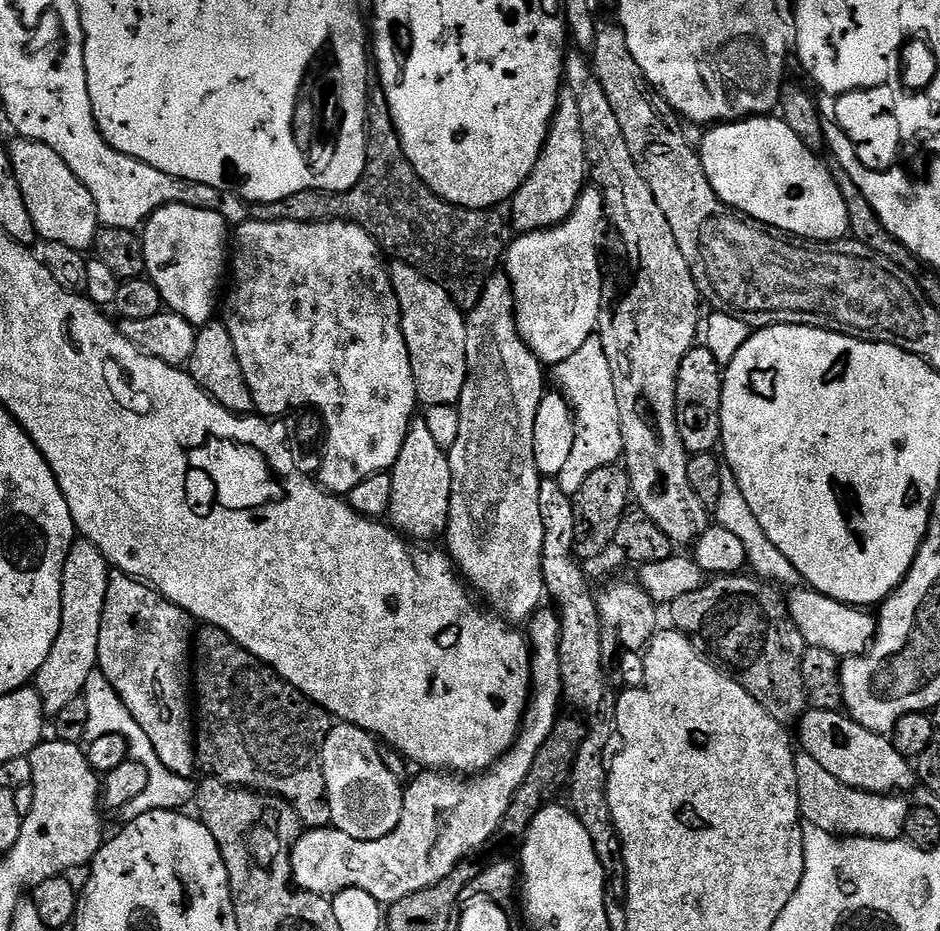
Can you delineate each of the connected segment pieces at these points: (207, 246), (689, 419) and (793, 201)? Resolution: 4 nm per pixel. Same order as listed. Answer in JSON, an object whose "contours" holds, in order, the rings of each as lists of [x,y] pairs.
{"contours":[[[[167,204],[149,216],[142,228],[144,241],[144,270],[147,279],[152,281],[158,294],[164,299],[164,308],[169,312],[186,318],[194,326],[203,326],[213,323],[218,312],[216,295],[221,295],[220,279],[225,279],[226,265],[230,256],[230,225],[224,221],[222,214],[214,210],[206,210],[198,206],[185,204]]],[[[693,346],[686,358],[682,358],[676,379],[676,421],[680,423],[680,437],[689,454],[712,452],[720,444],[723,385],[722,365],[718,358],[714,358],[706,347]]],[[[772,114],[750,116],[747,120],[717,124],[705,132],[708,133],[704,141],[698,144],[700,161],[716,197],[729,209],[804,242],[840,242],[849,235],[846,202],[842,200],[841,191],[834,184],[825,161],[811,152],[784,120]]]]}

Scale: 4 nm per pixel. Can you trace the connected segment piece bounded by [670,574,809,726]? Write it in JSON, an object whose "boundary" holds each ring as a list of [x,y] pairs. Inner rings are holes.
{"boundary":[[[752,574],[717,576],[698,590],[690,590],[690,594],[682,594],[682,598],[672,601],[671,627],[688,637],[701,654],[737,680],[779,724],[790,726],[809,707],[802,682],[802,654],[806,645],[798,626],[794,626],[794,618],[790,618],[787,599],[782,592],[780,596],[780,592],[777,585]]]}

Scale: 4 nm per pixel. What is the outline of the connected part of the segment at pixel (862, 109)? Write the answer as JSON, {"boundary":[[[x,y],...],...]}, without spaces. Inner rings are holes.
{"boundary":[[[867,88],[847,92],[835,99],[834,119],[852,140],[859,160],[867,169],[887,172],[900,156],[900,119],[894,114],[894,94],[885,88]]]}

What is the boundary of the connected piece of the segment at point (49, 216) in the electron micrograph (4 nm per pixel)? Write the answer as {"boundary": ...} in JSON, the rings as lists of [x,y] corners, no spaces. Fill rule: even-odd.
{"boundary":[[[23,138],[13,141],[7,145],[8,157],[18,190],[22,190],[22,202],[26,202],[26,210],[30,210],[30,222],[34,222],[37,237],[41,241],[62,242],[62,246],[87,253],[87,248],[89,251],[95,245],[96,233],[102,227],[90,190],[78,182],[74,170],[70,170],[50,146]]]}

